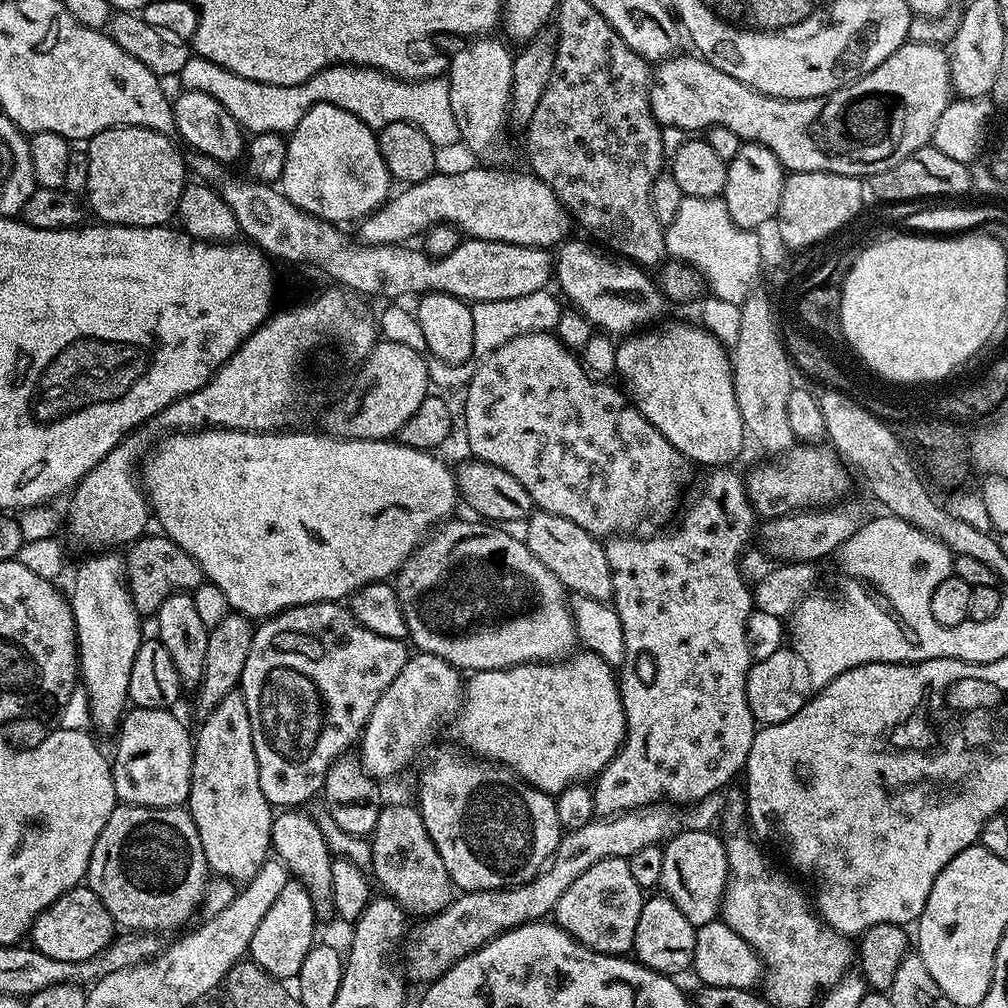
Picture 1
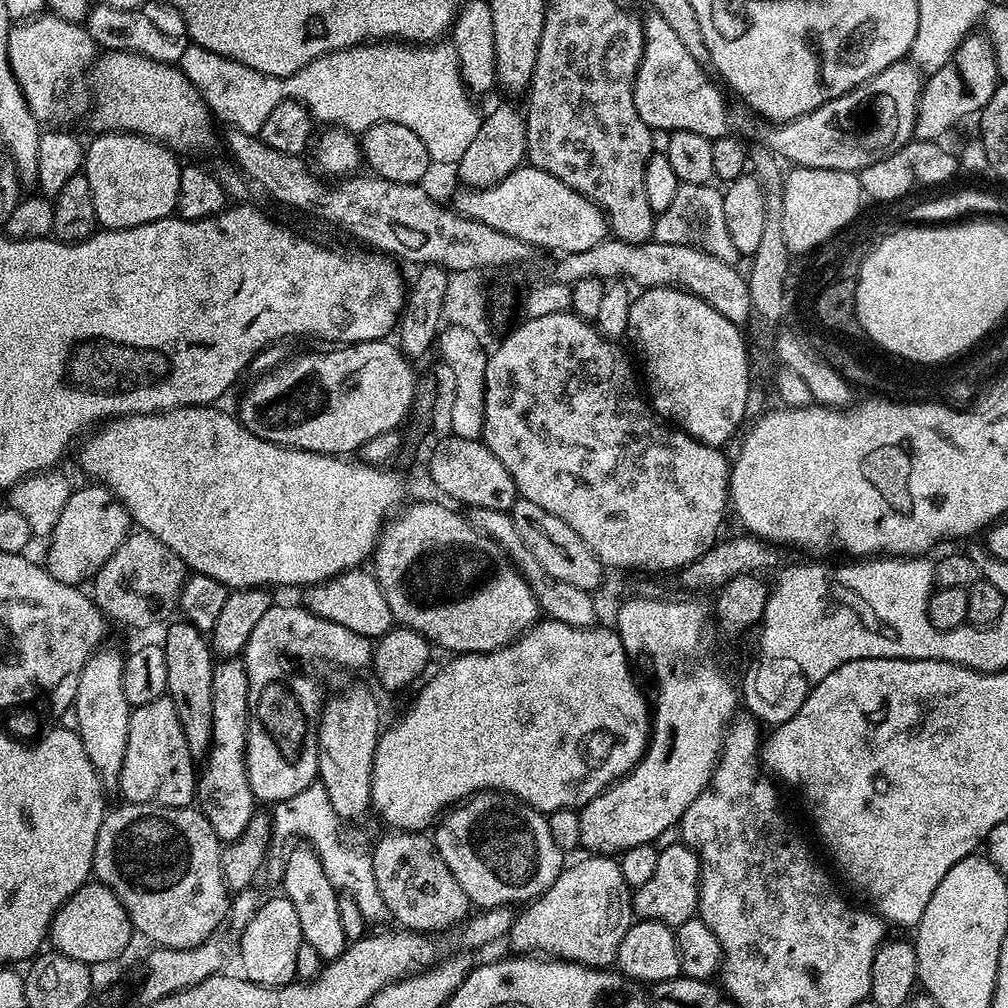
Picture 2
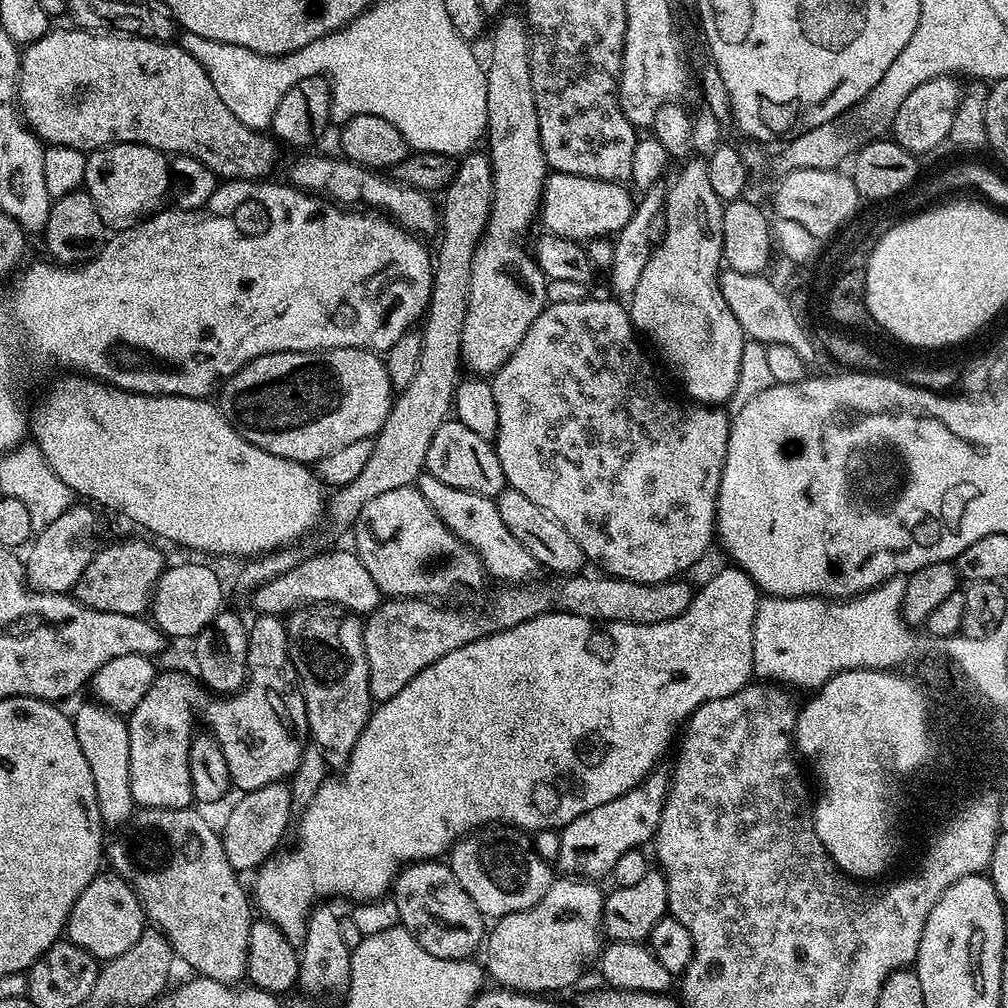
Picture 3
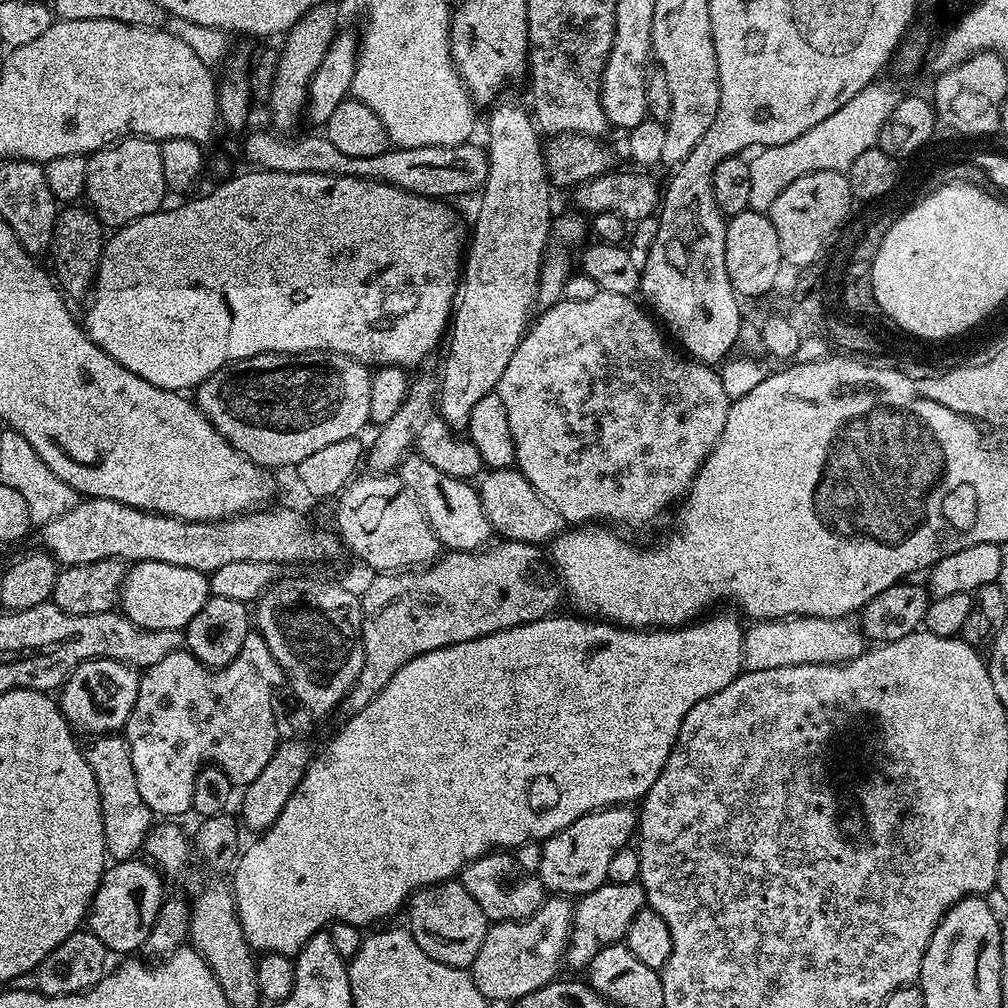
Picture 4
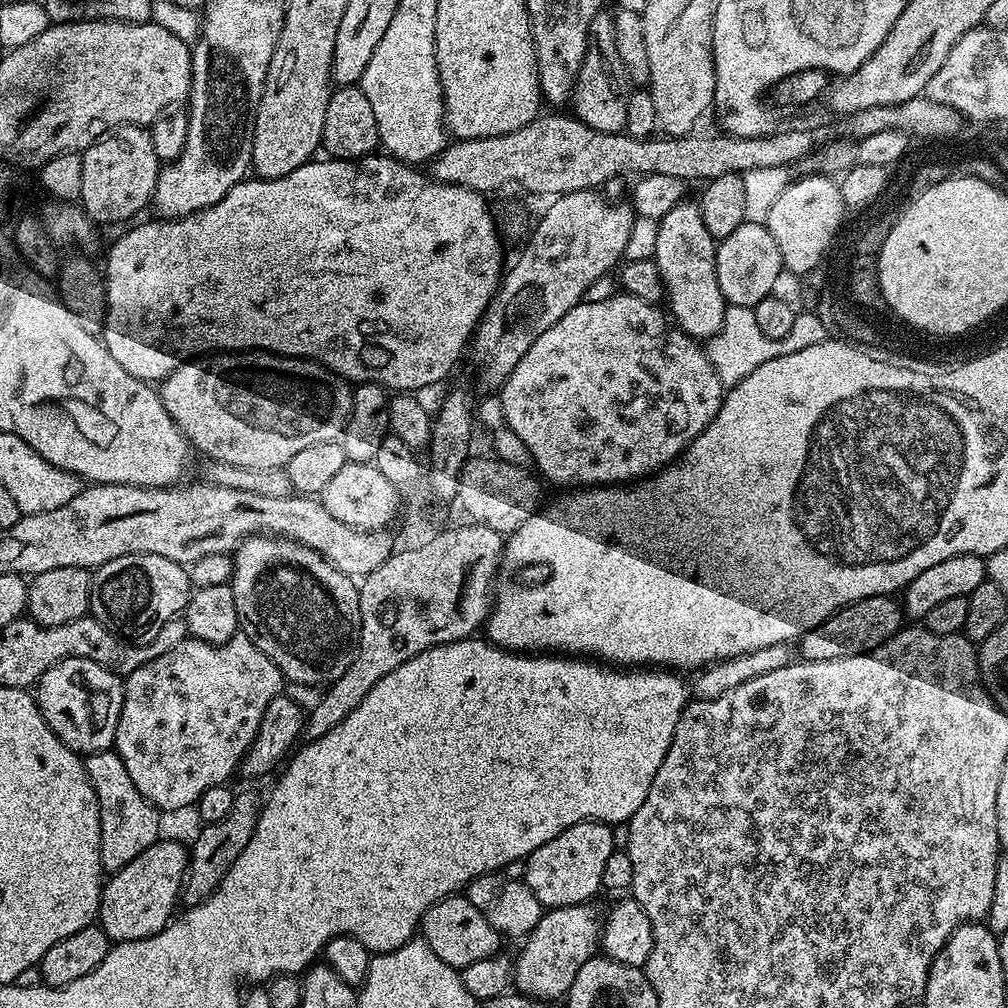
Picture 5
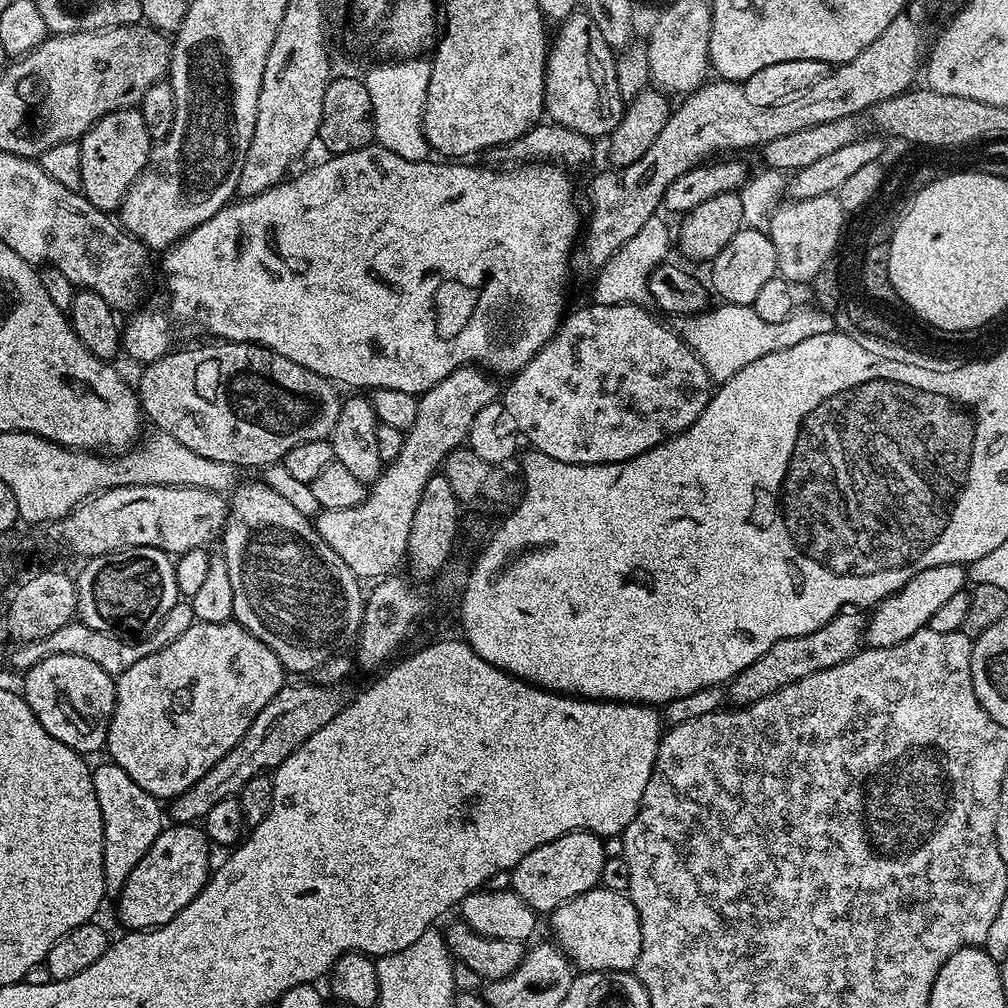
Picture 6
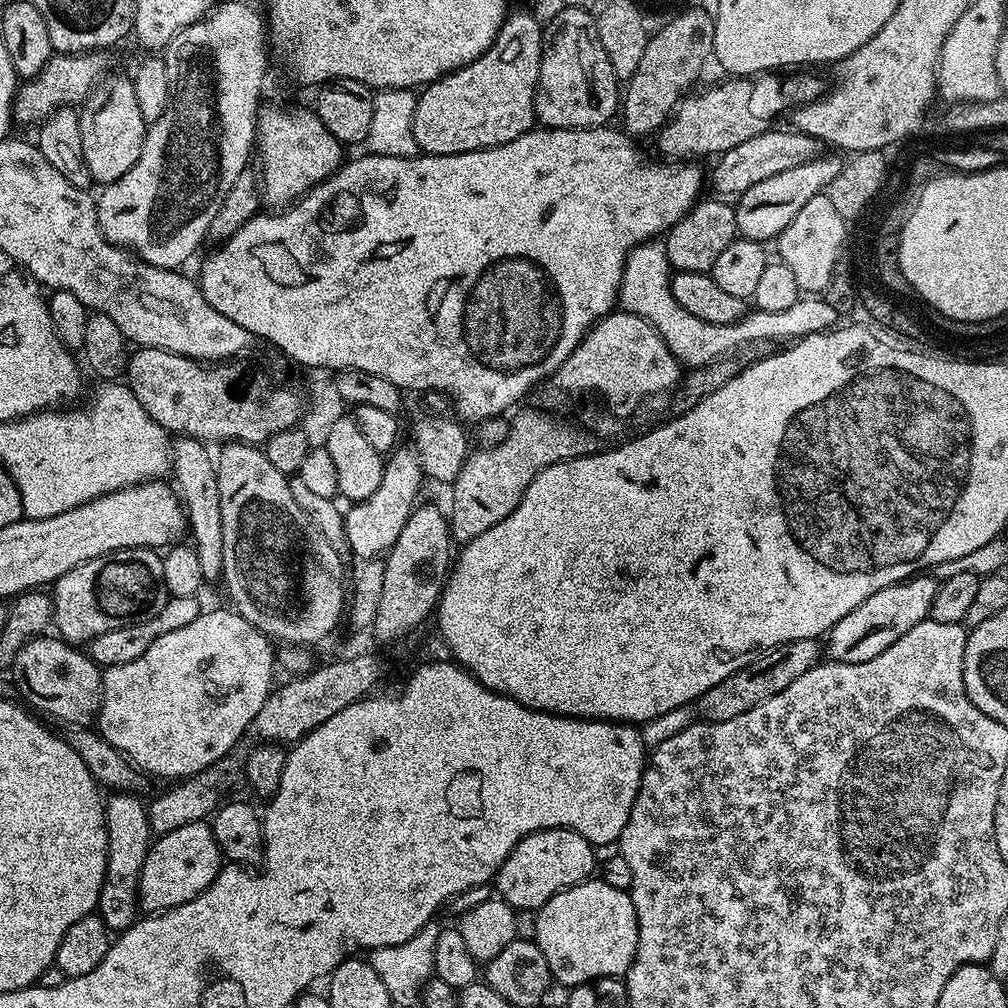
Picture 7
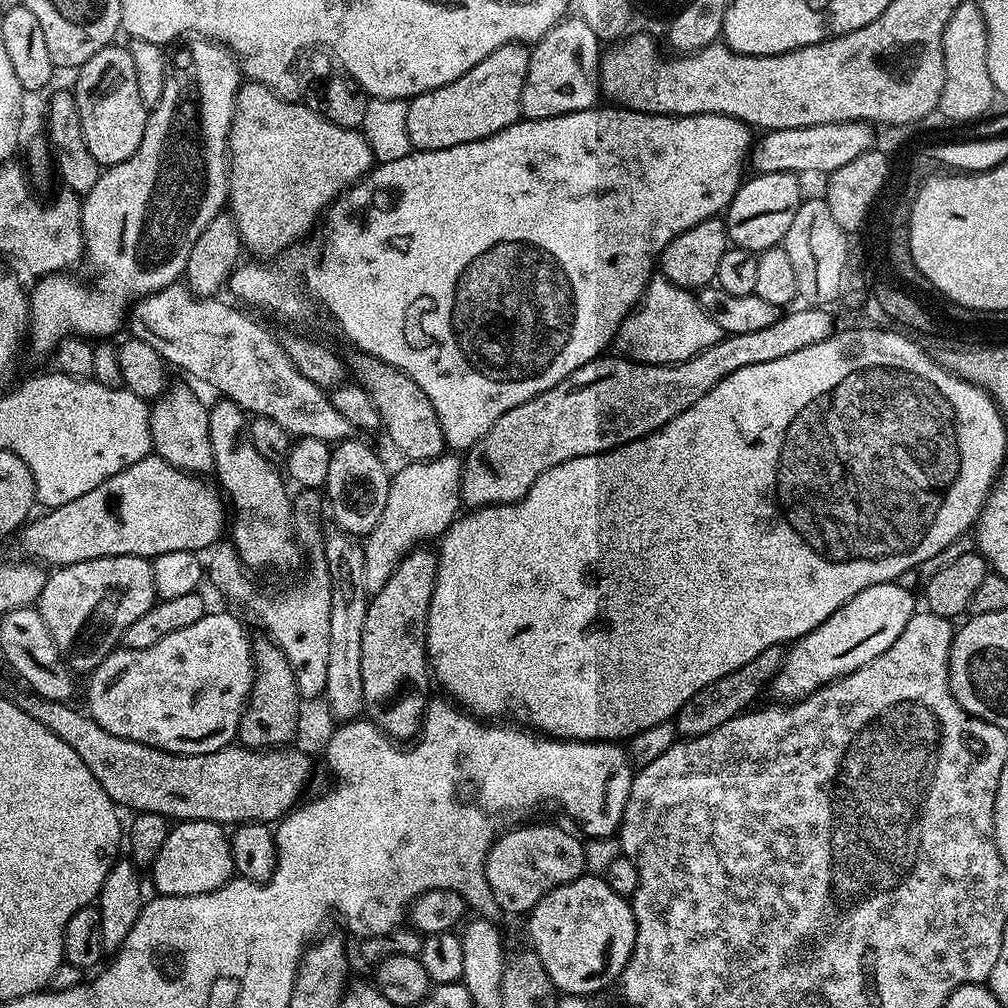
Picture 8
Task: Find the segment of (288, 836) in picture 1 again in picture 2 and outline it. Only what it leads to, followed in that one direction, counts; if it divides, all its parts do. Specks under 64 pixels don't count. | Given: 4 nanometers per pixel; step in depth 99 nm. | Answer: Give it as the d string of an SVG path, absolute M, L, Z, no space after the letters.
M302 846L292 853L287 853L284 879L282 883L283 895L290 902L294 902L294 910L298 910L298 922L302 925L304 942L318 950L321 961L327 962L338 958L348 947L346 934L342 934L342 921L338 914L338 891L330 884L323 873L322 862L311 847Z

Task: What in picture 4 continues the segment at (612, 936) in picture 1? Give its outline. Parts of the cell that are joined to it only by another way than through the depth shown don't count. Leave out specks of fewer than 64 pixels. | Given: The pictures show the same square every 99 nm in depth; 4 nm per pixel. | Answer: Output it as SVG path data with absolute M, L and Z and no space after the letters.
M553 895L545 899L539 910L527 920L502 920L493 923L482 942L482 950L478 950L478 958L474 958L470 969L474 986L478 986L481 994L490 1002L496 1002L496 1000L517 1002L524 995L544 988L551 980L557 979L559 972L556 971L559 970L560 964L562 968L566 960L568 935L572 932L573 911L574 904L571 899Z

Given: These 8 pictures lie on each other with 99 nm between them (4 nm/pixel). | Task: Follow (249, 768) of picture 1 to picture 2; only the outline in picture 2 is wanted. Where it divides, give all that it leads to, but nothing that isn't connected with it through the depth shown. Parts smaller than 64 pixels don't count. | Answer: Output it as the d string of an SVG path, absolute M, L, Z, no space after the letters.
M221 659L213 667L212 685L214 686L212 741L208 747L208 758L203 761L198 772L195 799L198 801L200 811L210 822L216 837L222 842L227 842L240 837L242 830L246 830L250 818L258 808L258 801L248 781L246 766L250 682L243 659Z

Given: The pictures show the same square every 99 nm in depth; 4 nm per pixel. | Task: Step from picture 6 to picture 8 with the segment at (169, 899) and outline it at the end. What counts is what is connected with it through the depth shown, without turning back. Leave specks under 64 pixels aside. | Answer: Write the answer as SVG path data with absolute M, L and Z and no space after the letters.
M186 820L177 823L162 842L158 858L150 866L152 884L161 896L193 896L213 892L233 879L232 851L225 825L209 820Z

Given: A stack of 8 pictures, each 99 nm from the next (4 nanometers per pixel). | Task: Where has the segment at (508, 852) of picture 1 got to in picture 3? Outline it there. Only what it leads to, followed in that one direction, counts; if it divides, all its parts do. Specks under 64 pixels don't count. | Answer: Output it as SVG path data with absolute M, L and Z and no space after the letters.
M485 826L463 836L450 849L450 867L454 878L462 882L462 890L474 898L474 906L485 918L499 918L506 914L518 914L538 902L542 894L554 879L553 869L536 853L532 845L532 836L529 833L511 826Z

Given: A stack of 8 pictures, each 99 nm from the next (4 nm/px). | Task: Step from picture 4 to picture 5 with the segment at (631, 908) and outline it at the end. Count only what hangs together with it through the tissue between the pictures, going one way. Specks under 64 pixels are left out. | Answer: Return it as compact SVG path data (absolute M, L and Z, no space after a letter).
M589 902L549 908L541 915L538 926L528 933L520 953L514 956L511 983L517 993L535 1000L559 1001L567 997L574 974L582 970L591 956L597 955L602 944L602 912L594 905Z

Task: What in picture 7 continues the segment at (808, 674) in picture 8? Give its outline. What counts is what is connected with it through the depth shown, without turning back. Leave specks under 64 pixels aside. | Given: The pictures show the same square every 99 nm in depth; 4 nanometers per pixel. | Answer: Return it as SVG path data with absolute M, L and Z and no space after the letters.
M917 574L899 584L891 584L889 588L878 590L878 594L870 594L862 606L850 610L842 622L832 627L832 631L826 636L826 652L837 664L853 664L854 662L866 662L870 658L878 658L882 650L886 650L902 634L918 622L929 619L928 611L936 601L938 580L932 574Z

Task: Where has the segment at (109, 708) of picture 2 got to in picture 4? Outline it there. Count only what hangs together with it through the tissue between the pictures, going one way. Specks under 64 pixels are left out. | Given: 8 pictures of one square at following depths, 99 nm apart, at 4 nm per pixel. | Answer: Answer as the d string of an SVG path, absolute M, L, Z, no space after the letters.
M120 734L94 736L83 745L82 751L94 774L94 782L98 782L104 851L113 861L131 860L143 849L148 833L154 827L154 814L146 802L142 802L142 793L138 791L128 741Z

